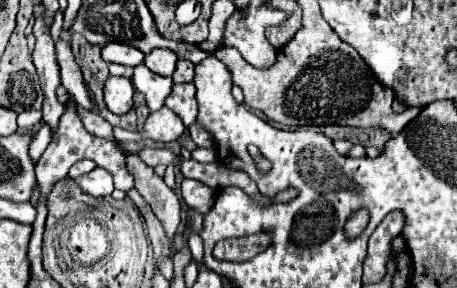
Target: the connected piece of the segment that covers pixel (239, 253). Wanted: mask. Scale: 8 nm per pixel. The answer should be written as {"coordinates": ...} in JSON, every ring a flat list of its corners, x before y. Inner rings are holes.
{"coordinates":[[253,234,247,238,227,238,221,240,215,250,213,256,219,260,237,260,237,262,245,262,251,256,263,252,269,244,271,238,267,234]]}

